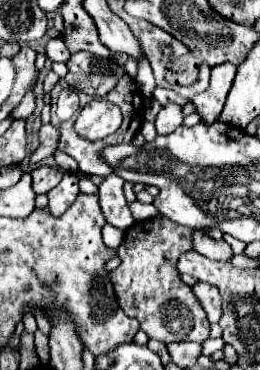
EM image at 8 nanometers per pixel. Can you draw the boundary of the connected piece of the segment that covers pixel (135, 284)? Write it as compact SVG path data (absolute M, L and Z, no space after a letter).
M157 214L151 220L137 222L125 230L125 238L117 248L121 264L109 272L117 302L123 312L137 318L141 330L155 340L169 342L205 342L209 338L209 320L199 298L179 278L177 260L193 248L193 228L173 224L173 220Z

